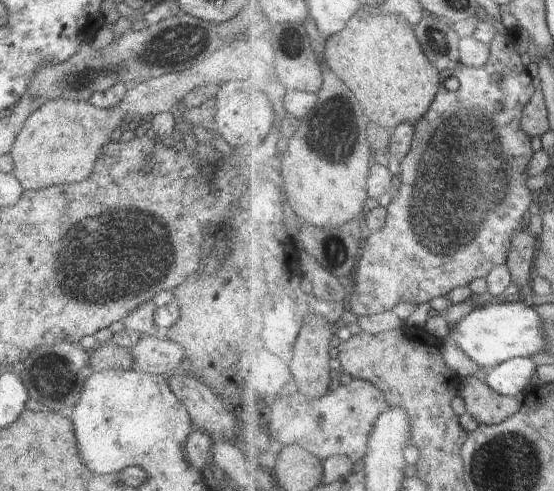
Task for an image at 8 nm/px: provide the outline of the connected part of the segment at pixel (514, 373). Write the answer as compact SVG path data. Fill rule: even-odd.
M513 358L491 369L485 382L504 396L519 395L532 388L531 381L537 375L537 367L531 358Z

